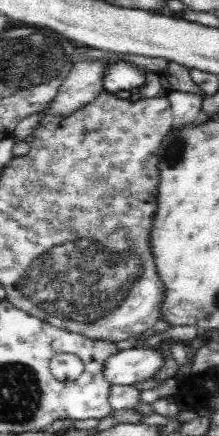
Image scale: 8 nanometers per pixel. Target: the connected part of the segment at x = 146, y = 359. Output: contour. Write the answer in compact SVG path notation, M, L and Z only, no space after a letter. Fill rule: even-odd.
M133 347L109 356L104 373L111 385L133 385L155 376L165 364L167 357L160 350Z

